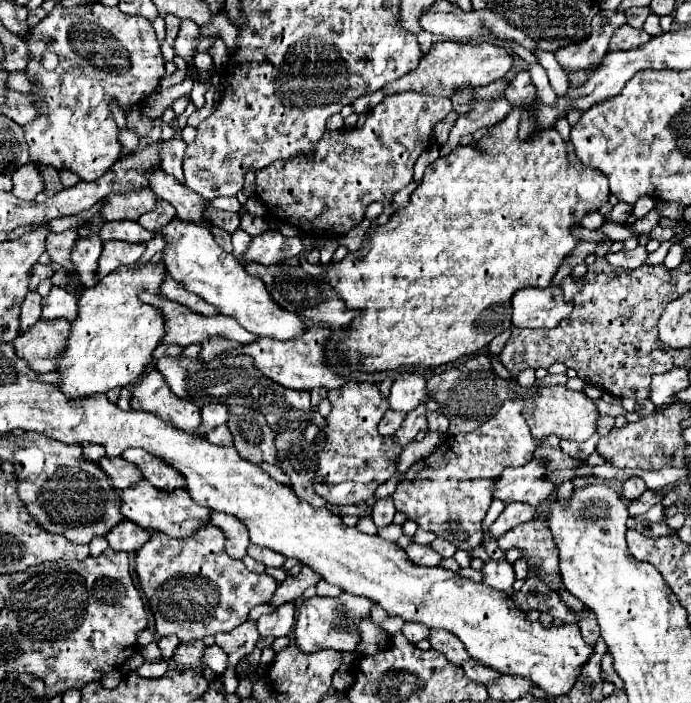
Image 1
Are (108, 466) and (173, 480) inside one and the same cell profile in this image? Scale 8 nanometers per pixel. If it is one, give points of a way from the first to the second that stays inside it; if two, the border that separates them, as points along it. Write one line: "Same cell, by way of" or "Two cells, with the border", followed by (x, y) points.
Two cells, with the border (122, 456), (124, 459), (126, 459), (126, 461), (129, 461), (130, 463), (132, 463), (132, 465), (135, 465), (140, 470), (143, 480)

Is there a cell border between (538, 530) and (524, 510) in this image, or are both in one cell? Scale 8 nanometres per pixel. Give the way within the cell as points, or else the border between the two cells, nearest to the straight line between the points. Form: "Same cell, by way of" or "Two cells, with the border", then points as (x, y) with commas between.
Two cells, with the border (497, 540), (502, 535), (504, 535), (504, 533), (511, 531), (514, 527), (517, 527), (522, 523), (527, 523), (528, 521), (537, 518)

